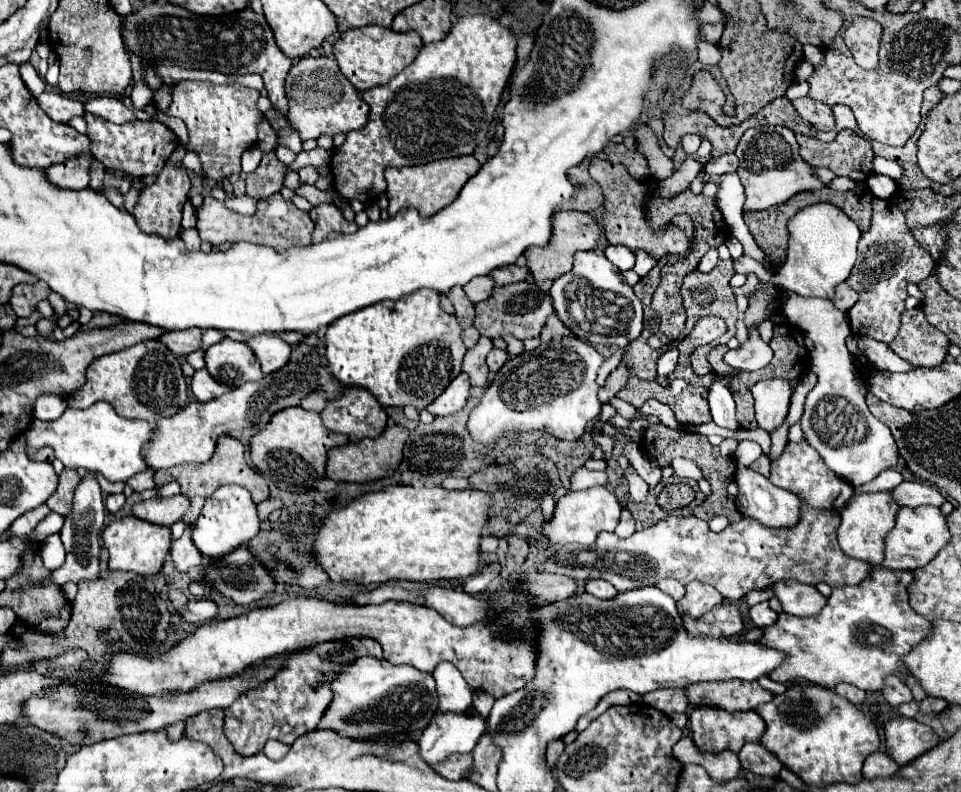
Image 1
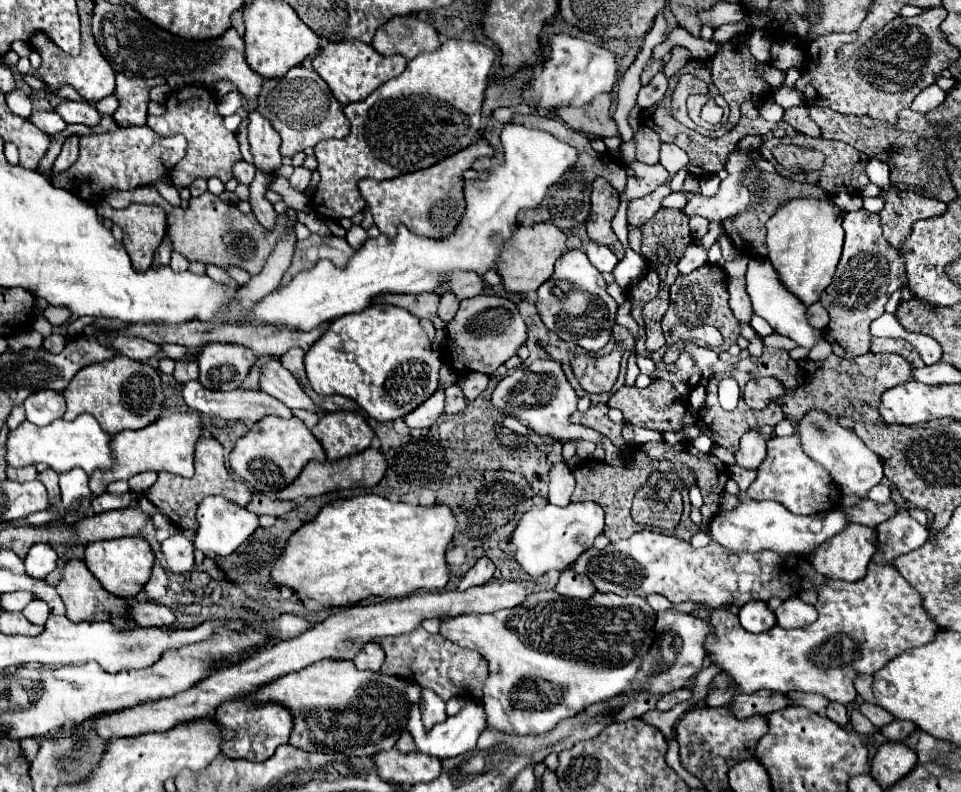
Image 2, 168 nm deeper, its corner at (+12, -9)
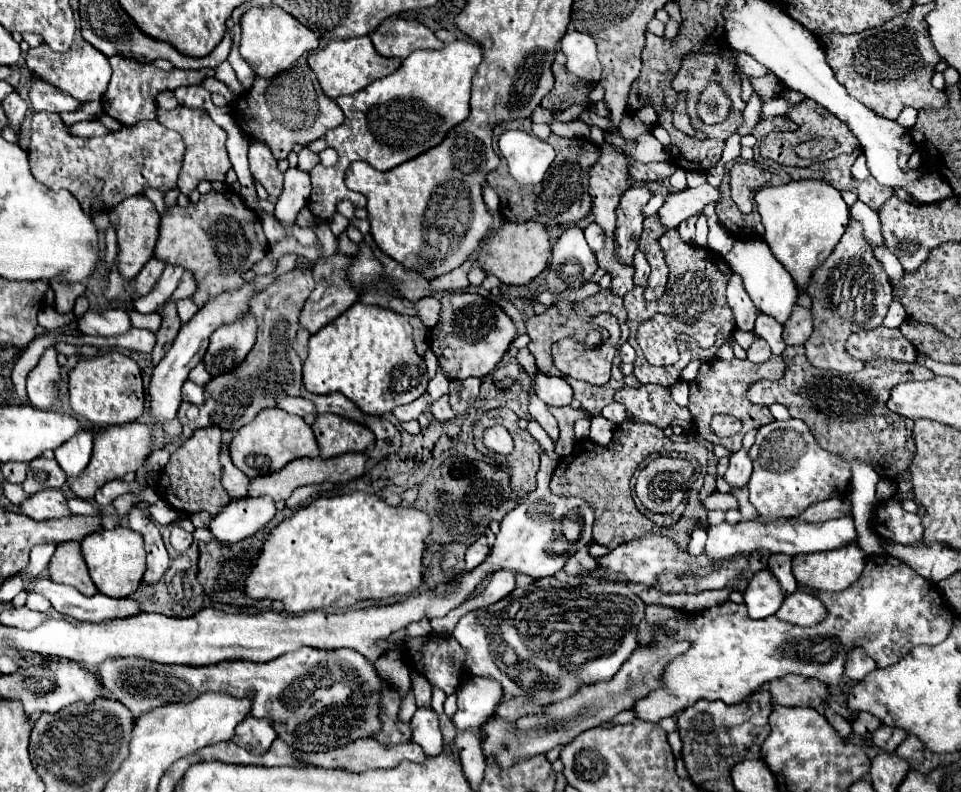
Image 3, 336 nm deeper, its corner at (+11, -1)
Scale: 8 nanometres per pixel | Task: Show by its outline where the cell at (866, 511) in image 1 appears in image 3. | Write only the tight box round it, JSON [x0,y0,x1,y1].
[792,542,866,590]

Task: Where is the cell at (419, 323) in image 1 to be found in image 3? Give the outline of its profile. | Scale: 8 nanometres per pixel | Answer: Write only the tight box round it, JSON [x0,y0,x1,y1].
[304,302,428,416]

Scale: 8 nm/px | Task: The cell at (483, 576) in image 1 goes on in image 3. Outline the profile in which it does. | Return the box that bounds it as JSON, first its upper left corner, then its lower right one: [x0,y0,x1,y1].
[466,536,490,572]

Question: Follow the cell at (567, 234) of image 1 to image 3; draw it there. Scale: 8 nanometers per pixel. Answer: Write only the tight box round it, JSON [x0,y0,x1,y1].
[478,222,552,286]

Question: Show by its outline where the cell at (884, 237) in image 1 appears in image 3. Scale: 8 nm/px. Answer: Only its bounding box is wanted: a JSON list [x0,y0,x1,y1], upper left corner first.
[804,220,892,372]

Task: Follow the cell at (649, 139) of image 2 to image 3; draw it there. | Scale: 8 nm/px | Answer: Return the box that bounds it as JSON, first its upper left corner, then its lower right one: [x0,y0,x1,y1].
[618,114,652,140]

